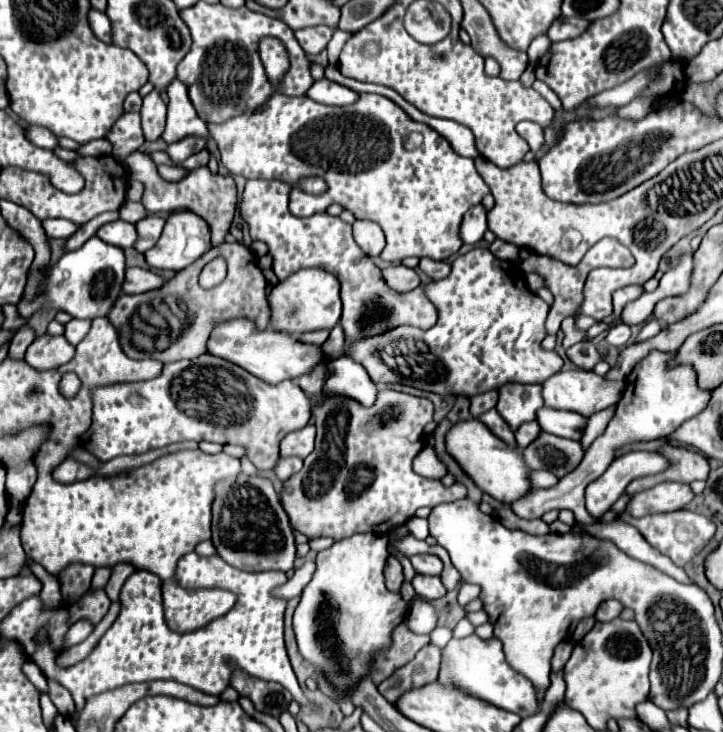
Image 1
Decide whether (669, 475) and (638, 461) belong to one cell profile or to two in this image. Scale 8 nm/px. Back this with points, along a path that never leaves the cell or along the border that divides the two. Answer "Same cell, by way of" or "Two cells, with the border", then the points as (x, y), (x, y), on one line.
Two cells, with the border (625, 493), (625, 489), (632, 480), (659, 474), (669, 466), (668, 461), (657, 451)

